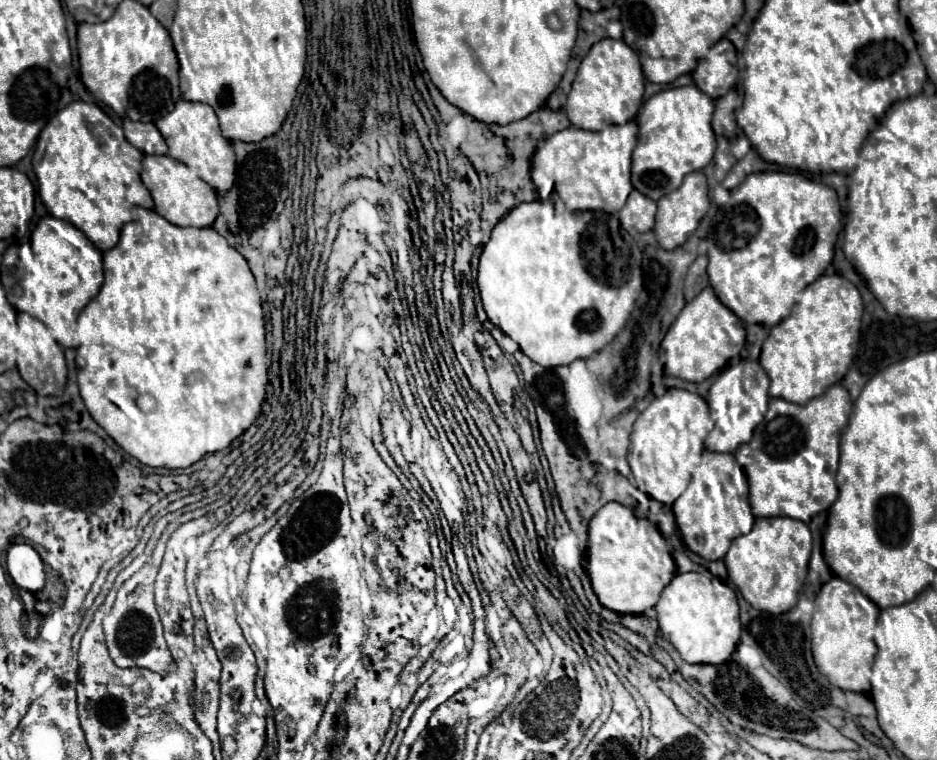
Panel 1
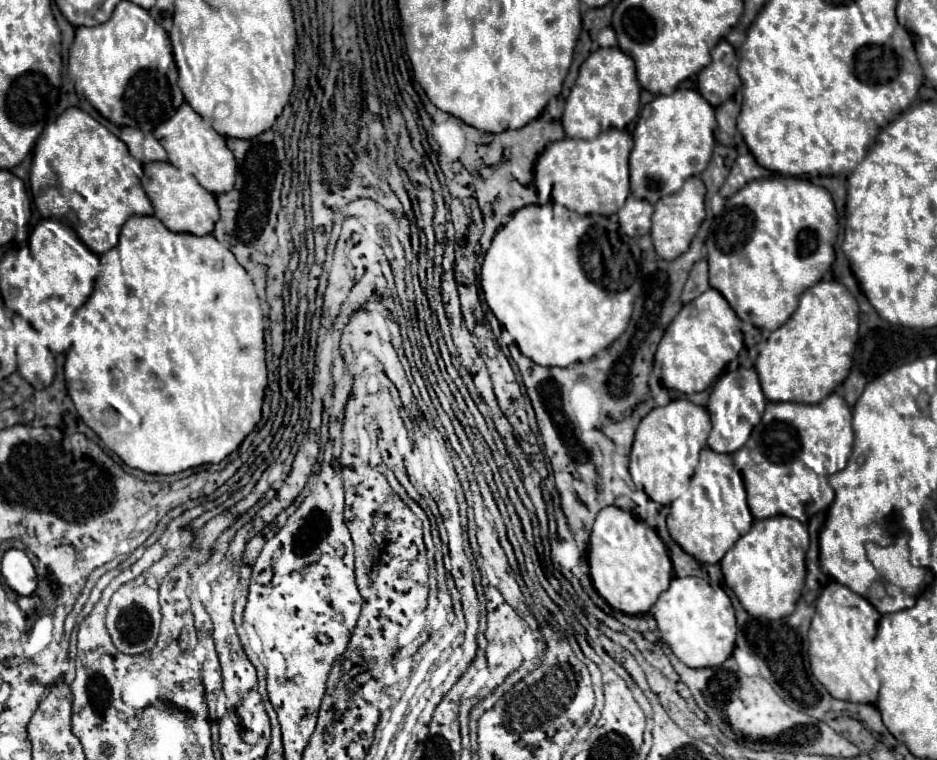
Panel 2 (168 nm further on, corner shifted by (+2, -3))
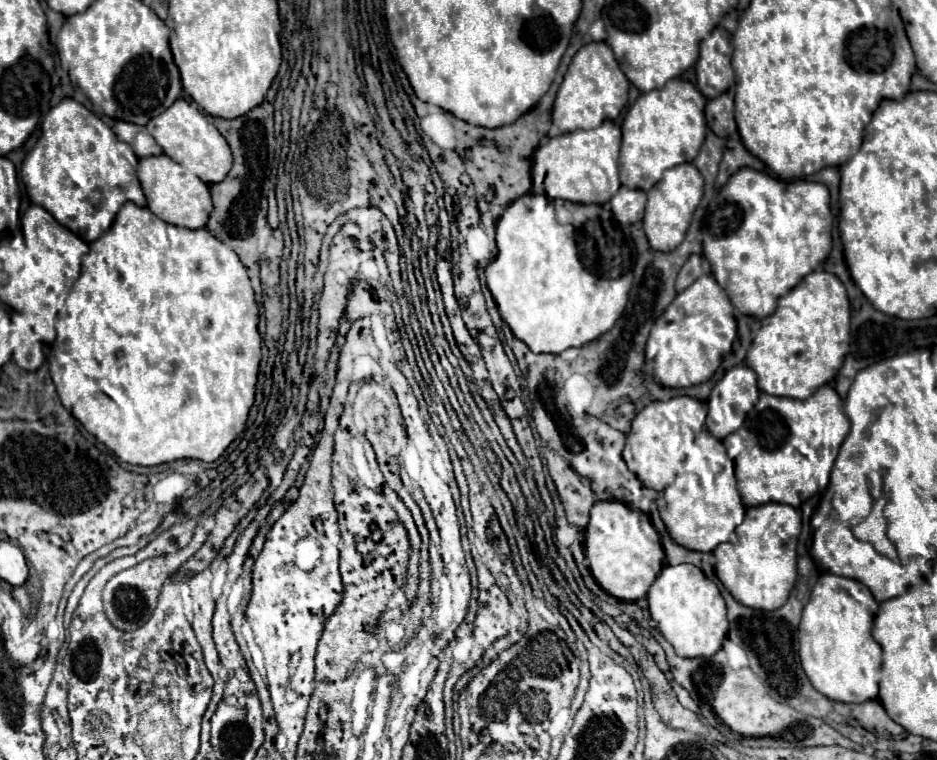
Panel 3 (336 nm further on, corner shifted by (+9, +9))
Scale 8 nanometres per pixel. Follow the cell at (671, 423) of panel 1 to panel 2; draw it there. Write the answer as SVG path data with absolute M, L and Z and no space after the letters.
M673 400L667 406L651 410L635 432L629 461L629 472L635 484L641 484L647 496L659 504L671 504L687 488L695 474L695 458L705 448L711 430L709 412L689 400Z

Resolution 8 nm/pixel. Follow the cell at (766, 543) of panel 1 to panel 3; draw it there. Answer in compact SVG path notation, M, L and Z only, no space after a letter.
M770 502L746 510L744 522L736 528L738 542L716 546L716 576L740 604L772 612L788 600L798 577L796 548L801 526L799 509Z

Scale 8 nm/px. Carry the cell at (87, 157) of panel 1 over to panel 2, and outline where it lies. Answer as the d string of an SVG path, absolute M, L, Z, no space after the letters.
M67 108L37 138L29 178L33 202L43 218L55 218L59 222L65 222L65 226L69 226L81 238L81 242L89 246L89 250L93 250L95 254L103 254L117 246L121 226L127 222L129 216L153 216L153 206L131 166L139 164L131 158L127 146L115 134L111 134L103 124L93 120L87 112L79 108Z

